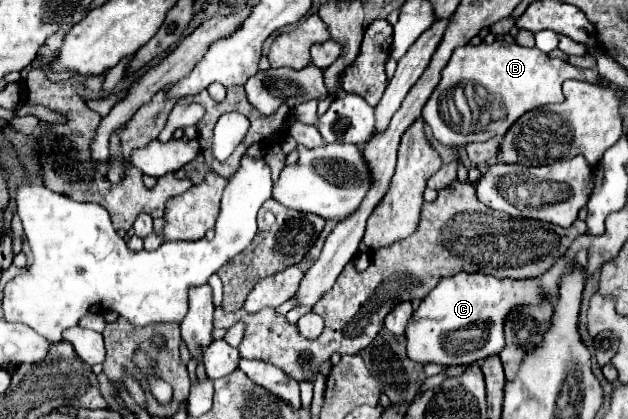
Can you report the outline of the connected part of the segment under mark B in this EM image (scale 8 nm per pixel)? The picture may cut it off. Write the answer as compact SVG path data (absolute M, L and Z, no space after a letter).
M498 40L494 44L466 44L454 50L442 70L442 80L428 98L422 118L432 128L434 138L444 146L454 148L484 142L492 136L504 136L508 126L524 112L562 102L562 82L568 78L586 80L590 84L610 84L596 70L576 68L562 58L548 58L538 48L522 48Z

